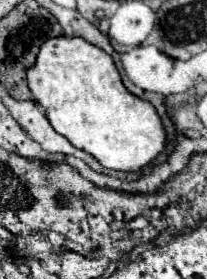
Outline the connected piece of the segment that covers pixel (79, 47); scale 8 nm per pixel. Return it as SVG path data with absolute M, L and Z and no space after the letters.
M48 38L32 68L26 70L34 102L46 108L50 126L72 146L92 154L110 170L138 172L150 164L166 144L166 134L154 106L130 94L112 62L112 56L84 38Z

